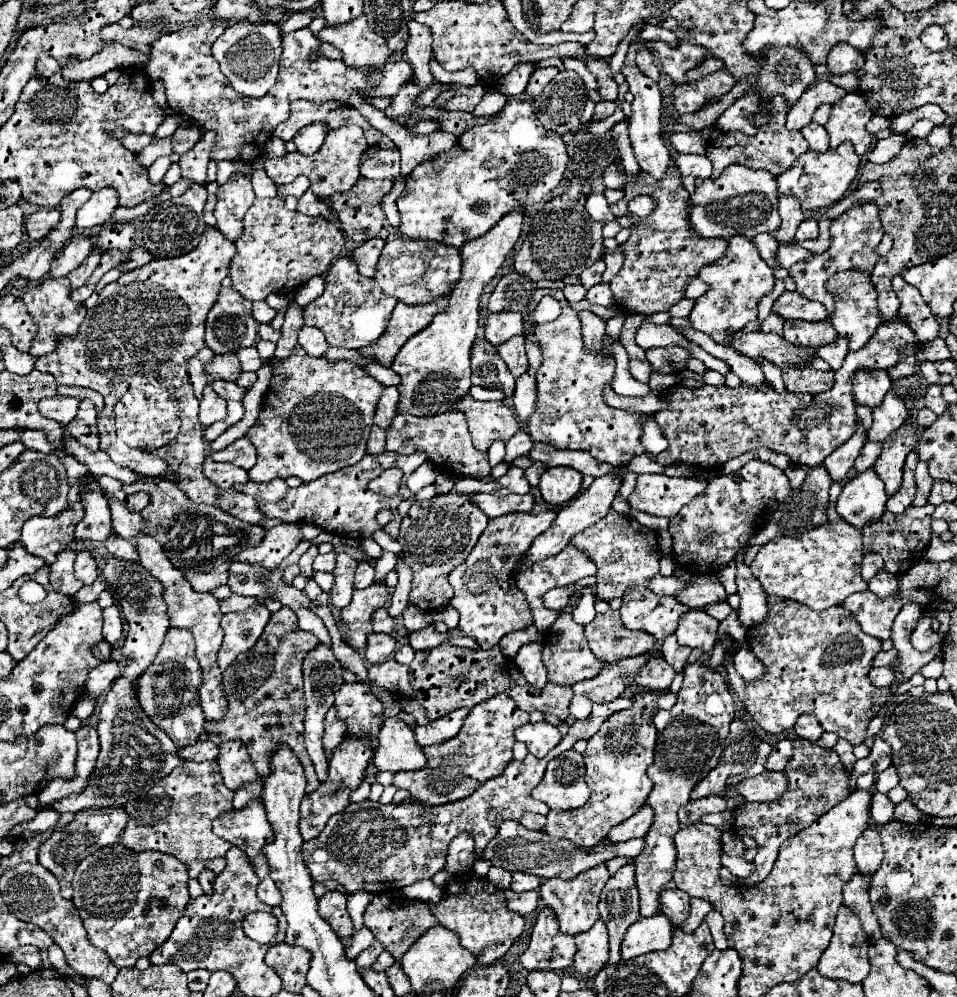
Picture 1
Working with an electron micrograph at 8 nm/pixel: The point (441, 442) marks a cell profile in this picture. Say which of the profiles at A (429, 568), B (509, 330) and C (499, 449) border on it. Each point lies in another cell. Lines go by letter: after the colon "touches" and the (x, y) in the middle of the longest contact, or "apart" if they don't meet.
A: touches (465, 476)
B: apart
C: touches (488, 459)

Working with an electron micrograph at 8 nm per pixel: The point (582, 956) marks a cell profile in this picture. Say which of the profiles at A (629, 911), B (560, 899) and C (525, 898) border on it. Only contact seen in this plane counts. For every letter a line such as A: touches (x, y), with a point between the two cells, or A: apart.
A: touches (608, 939)
B: touches (588, 929)
C: apart

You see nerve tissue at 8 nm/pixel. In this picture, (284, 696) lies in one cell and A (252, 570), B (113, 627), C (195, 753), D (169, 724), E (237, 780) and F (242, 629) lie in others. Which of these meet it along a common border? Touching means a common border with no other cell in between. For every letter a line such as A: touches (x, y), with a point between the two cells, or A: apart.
A: touches (289, 607)
B: apart
C: touches (210, 741)
D: touches (202, 731)
E: touches (247, 753)
F: touches (252, 647)

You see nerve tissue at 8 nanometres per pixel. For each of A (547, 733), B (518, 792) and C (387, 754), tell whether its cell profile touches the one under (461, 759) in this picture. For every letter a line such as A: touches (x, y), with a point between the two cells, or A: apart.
A: touches (517, 728)
B: touches (464, 797)
C: touches (419, 768)

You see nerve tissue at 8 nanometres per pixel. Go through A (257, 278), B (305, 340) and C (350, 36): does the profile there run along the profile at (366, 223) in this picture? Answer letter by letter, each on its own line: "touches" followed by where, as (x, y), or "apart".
A: touches (340, 228)
B: apart
C: apart

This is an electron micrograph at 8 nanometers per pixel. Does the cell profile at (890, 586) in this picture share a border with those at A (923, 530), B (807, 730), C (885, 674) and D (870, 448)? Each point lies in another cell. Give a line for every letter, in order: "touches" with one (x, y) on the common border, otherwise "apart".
A: touches (890, 572)
B: apart
C: apart
D: apart

